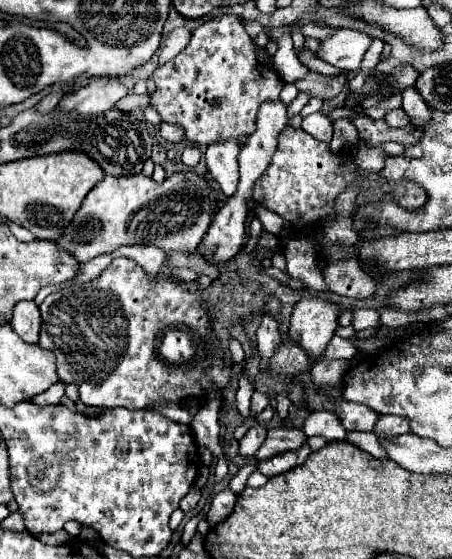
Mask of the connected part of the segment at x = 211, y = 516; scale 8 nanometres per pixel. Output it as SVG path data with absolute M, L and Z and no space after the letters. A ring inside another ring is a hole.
M229 487L223 489L223 491L219 491L219 493L215 495L209 511L207 511L205 521L207 521L211 527L215 527L217 523L225 521L225 519L231 515L233 507L235 507L235 499L237 499L237 495L235 495Z

